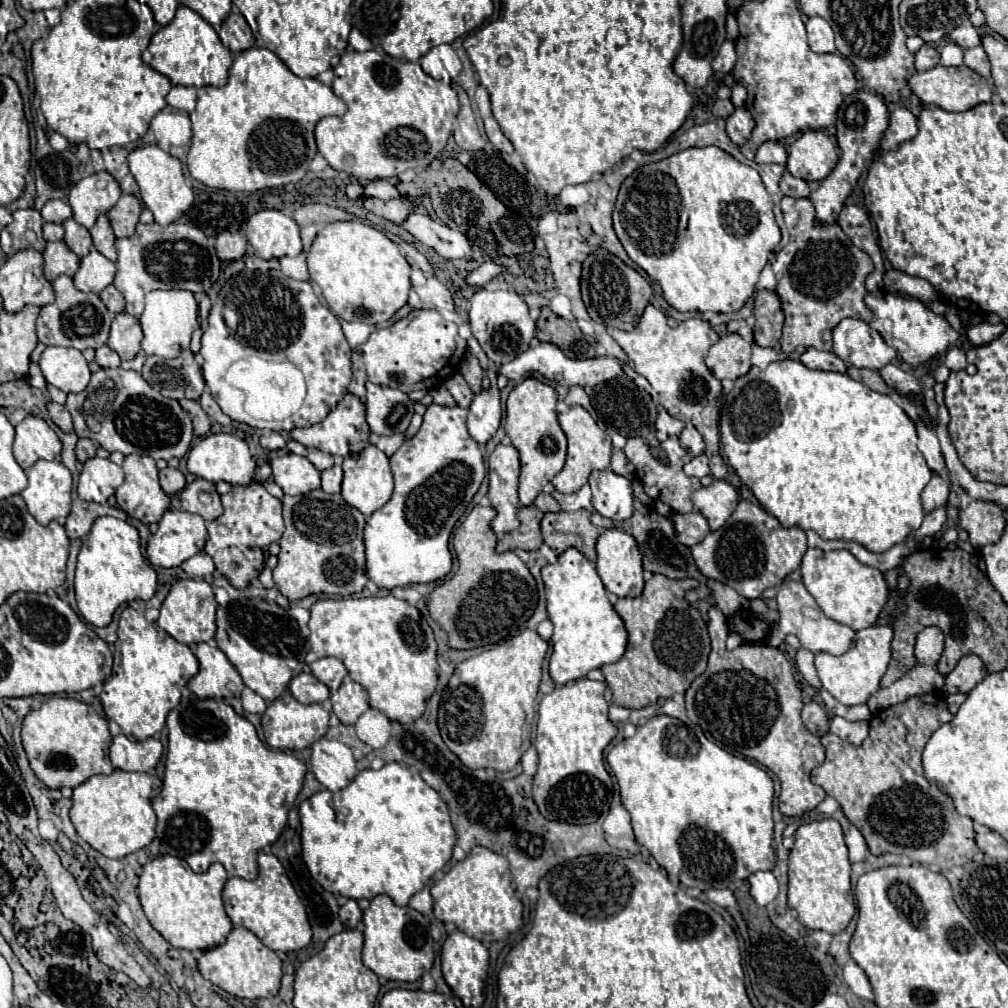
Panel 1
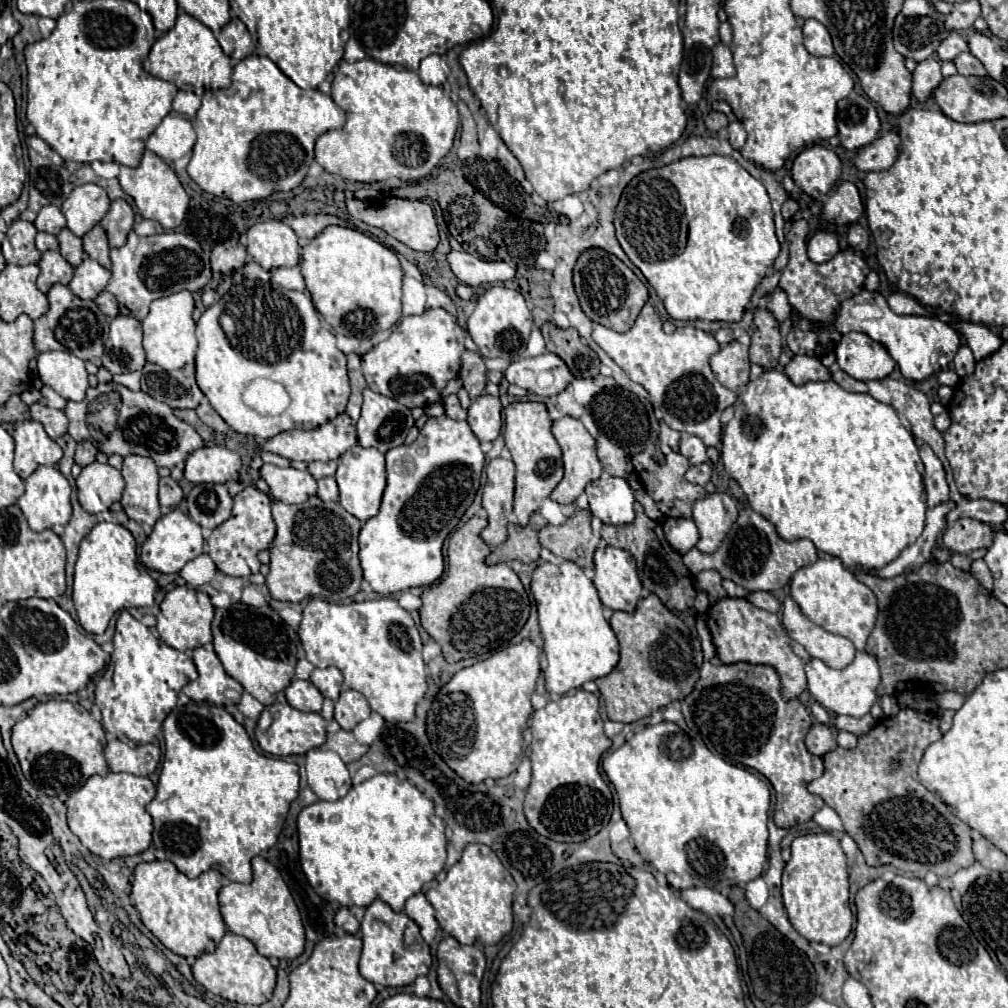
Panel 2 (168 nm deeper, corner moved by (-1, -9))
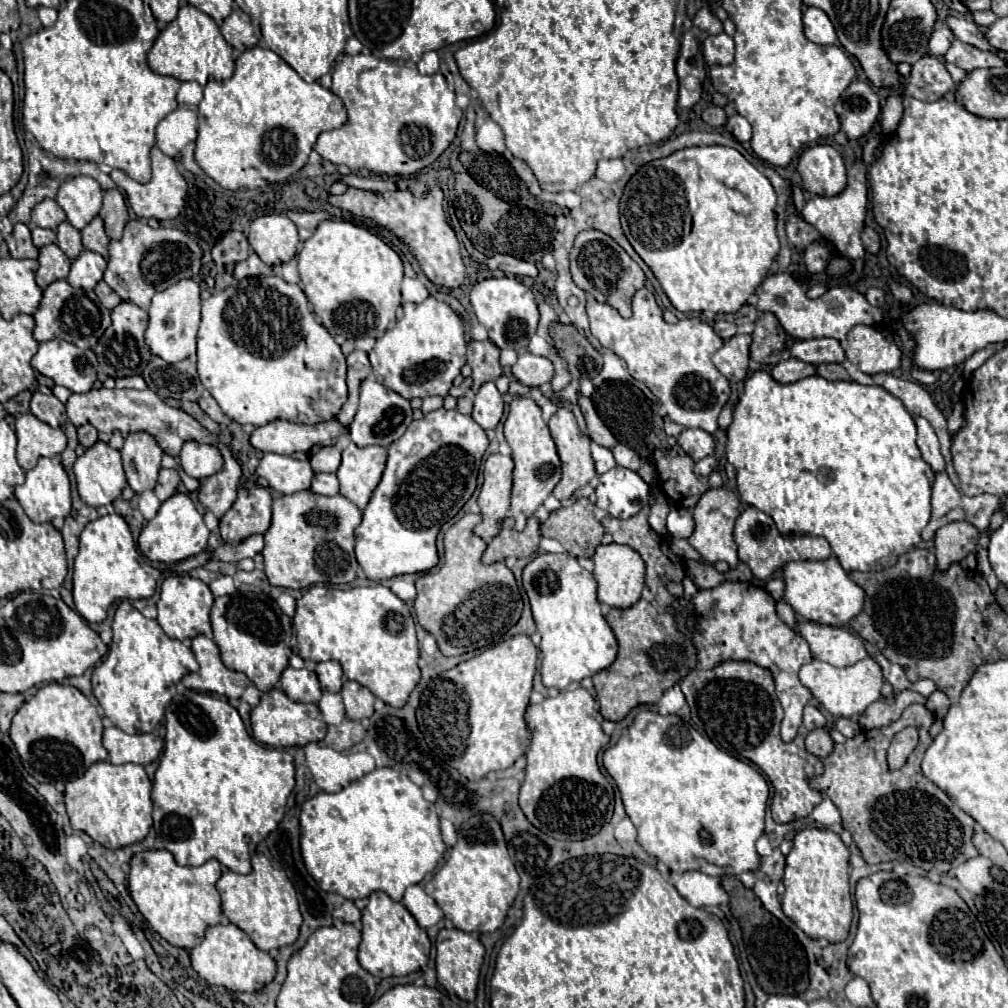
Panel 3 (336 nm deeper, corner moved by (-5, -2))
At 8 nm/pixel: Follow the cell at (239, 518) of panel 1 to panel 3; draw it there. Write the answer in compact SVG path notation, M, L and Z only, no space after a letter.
M256 485L252 489L240 489L238 491L238 499L228 509L228 513L220 519L218 533L220 533L224 543L240 543L240 541L248 539L250 535L266 533L270 523L272 523L272 495L268 493L268 489Z

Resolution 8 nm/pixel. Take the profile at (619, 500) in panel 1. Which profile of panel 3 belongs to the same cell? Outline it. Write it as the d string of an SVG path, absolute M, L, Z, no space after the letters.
M614 467L608 473L598 475L596 505L608 511L612 517L628 519L648 505L648 483L636 471Z

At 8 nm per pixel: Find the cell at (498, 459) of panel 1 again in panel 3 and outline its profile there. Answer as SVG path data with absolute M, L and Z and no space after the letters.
M494 453L484 463L484 483L478 497L482 509L482 523L474 527L474 533L490 543L500 533L502 521L510 509L512 491L512 457Z

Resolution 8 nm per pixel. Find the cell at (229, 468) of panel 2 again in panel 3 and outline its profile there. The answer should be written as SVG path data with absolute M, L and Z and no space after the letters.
M186 441L180 451L182 469L194 479L206 479L224 467L224 457L216 445L198 445Z

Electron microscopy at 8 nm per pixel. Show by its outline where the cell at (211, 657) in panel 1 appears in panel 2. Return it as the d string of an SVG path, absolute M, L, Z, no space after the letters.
M200 646L194 650L192 656L196 668L198 668L198 678L194 682L188 682L182 692L196 700L196 702L208 702L208 704L216 704L216 706L224 706L228 700L238 704L244 688L240 682L236 682L234 678L230 678L216 652L212 648Z

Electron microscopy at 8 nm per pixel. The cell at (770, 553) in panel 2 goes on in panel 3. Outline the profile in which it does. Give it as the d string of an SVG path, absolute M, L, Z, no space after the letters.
M746 507L734 527L734 541L738 545L738 557L742 563L750 567L754 577L768 581L776 571L780 571L788 561L796 559L810 559L810 561L820 561L828 559L832 549L824 537L812 537L812 535L782 535L772 517L762 513L756 507Z

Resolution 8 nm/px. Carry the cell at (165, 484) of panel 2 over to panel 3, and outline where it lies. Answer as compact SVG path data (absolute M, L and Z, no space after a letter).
M160 469L160 477L158 477L158 485L154 493L160 501L166 501L168 497L176 493L178 485L180 485L180 475L176 469Z

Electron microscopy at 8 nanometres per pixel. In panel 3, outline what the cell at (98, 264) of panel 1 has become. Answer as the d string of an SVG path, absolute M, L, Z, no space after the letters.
M82 251L74 261L72 261L72 269L68 275L68 283L74 289L94 289L96 283L104 277L104 269L106 269L106 261L102 255L92 253L92 251Z

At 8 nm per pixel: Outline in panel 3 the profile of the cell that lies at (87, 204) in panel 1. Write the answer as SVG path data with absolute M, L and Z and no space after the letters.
M78 175L62 183L56 201L64 209L68 221L76 229L84 229L84 225L88 225L88 221L92 221L92 217L96 217L102 209L102 197L104 189L96 179Z

